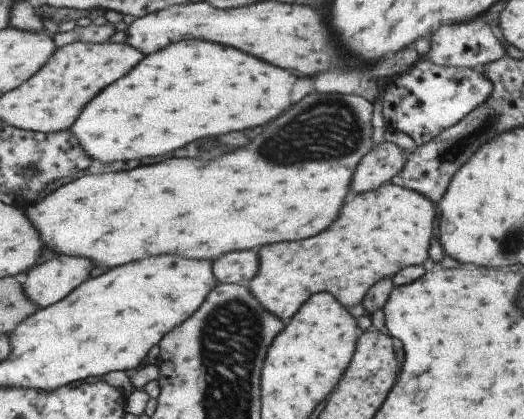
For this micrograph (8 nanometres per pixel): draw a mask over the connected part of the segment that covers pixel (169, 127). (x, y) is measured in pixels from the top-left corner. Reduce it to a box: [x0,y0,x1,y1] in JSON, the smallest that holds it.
[71,39,298,162]

